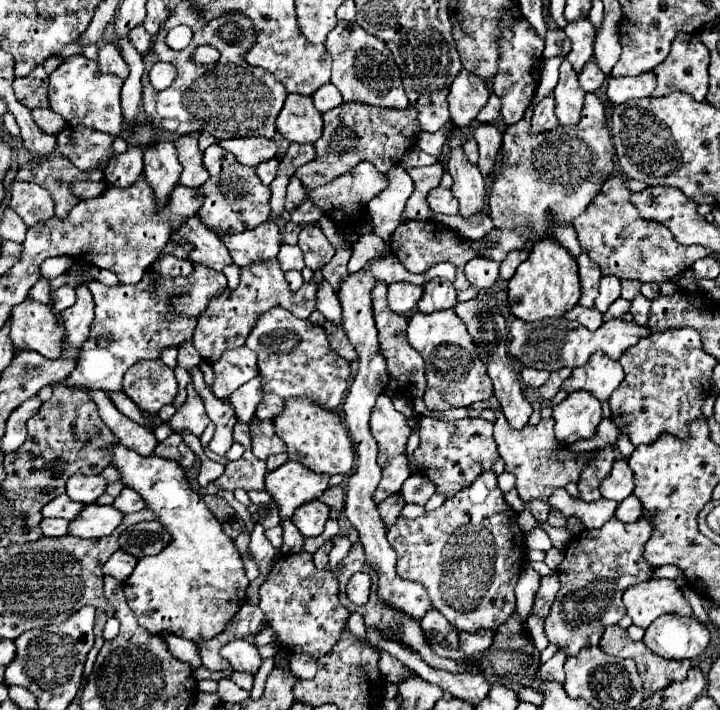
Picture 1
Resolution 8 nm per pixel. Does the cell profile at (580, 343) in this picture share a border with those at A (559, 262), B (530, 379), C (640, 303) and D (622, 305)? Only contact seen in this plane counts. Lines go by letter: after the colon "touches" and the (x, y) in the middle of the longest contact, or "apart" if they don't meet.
A: touches (538, 320)
B: touches (537, 368)
C: touches (639, 324)
D: touches (612, 318)

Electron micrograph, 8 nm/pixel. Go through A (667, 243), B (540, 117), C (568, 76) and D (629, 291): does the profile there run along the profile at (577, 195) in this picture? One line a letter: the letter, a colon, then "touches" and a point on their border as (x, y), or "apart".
A: touches (590, 202)
B: touches (540, 132)
C: touches (580, 113)
D: apart

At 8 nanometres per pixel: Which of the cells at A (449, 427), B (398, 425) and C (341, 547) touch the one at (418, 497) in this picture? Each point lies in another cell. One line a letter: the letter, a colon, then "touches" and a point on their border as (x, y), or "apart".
A: touches (429, 480)
B: touches (404, 482)
C: apart

